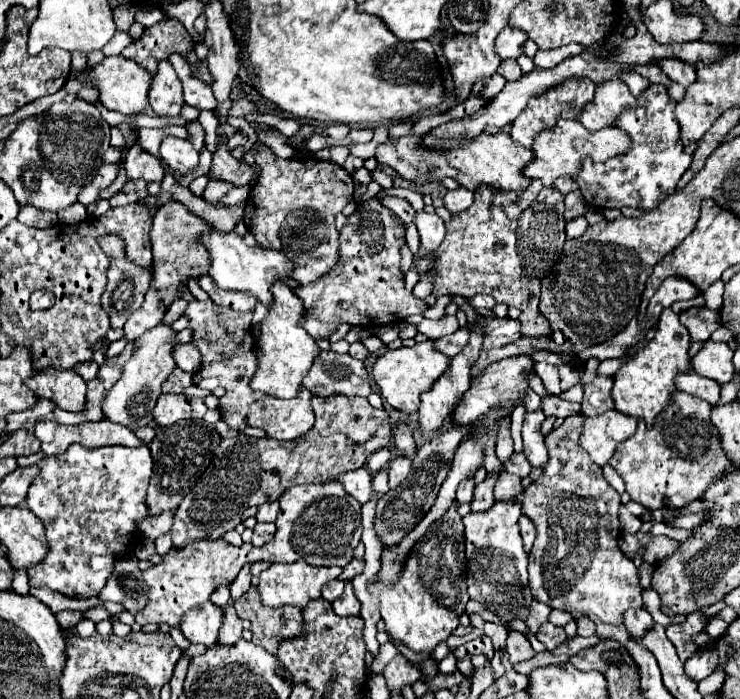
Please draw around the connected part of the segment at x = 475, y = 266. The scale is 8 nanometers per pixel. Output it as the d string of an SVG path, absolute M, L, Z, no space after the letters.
M541 181L529 183L527 189L521 191L493 191L489 185L479 185L475 193L475 201L469 209L453 215L445 223L445 239L437 249L435 261L435 277L433 277L433 295L445 293L461 293L471 299L477 293L487 293L495 297L497 303L505 303L509 307L521 309L521 335L525 337L543 337L551 333L549 321L541 317L539 311L539 283L541 277L549 275L549 269L561 257L561 249L565 243L565 219L563 219L563 195L555 187L545 187Z

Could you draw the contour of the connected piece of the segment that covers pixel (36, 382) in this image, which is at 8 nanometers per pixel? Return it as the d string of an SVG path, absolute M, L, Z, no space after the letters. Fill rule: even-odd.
M41 369L33 373L25 385L37 395L57 403L65 411L81 411L85 407L85 381L67 369Z

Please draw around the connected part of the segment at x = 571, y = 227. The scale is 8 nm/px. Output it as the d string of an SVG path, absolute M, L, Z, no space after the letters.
M577 217L573 221L567 221L567 237L579 237L585 233L587 229L587 219L585 217Z

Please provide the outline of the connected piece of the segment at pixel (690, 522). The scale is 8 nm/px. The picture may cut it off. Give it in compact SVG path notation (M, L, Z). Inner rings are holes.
M700 511L686 516L677 517L673 523L672 527L675 528L685 528L685 529L694 529L703 523L705 520L705 512Z

